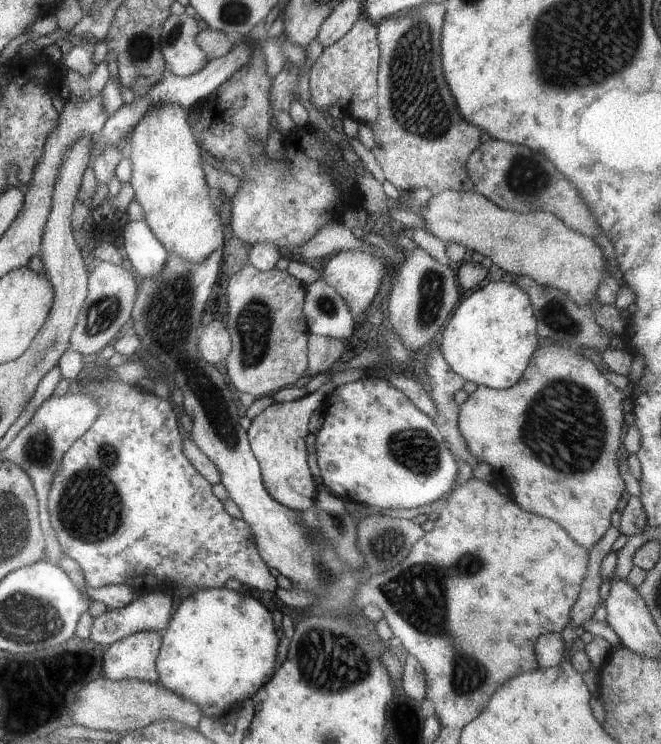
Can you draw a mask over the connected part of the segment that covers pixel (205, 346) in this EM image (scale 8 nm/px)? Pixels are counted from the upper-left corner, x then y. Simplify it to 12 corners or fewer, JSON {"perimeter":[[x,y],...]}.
{"perimeter":[[222,320],[200,335],[199,353],[210,364],[224,362],[232,348]]}

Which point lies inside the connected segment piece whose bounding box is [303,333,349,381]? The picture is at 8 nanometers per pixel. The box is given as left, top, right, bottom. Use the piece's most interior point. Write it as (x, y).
(323, 351)

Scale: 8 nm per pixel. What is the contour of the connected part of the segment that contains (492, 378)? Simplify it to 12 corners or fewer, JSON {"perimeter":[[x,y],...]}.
{"perimeter":[[504,280],[438,340],[465,381],[514,386],[537,349],[531,298]]}

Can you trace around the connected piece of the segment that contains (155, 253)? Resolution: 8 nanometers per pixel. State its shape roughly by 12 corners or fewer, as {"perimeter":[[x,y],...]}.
{"perimeter":[[145,219],[127,222],[123,251],[141,278],[170,254]]}

